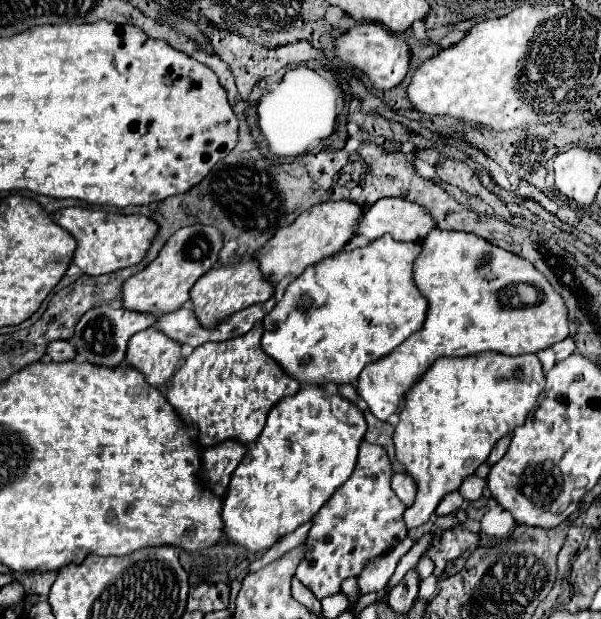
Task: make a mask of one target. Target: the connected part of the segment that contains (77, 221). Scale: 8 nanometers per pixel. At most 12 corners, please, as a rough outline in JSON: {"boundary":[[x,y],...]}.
{"boundary":[[82,206],[54,212],[88,276],[144,258],[156,224]]}

